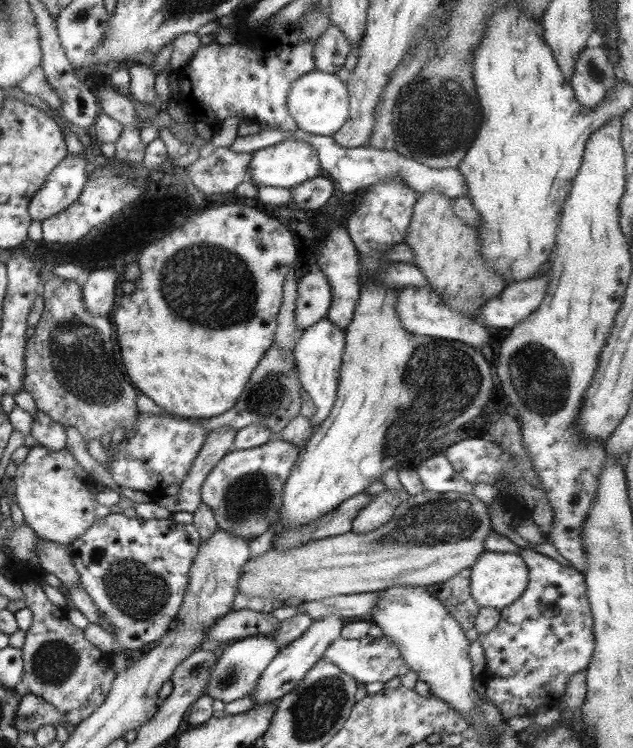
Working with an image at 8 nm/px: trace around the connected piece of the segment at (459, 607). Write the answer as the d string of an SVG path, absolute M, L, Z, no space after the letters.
M463 569L450 580L437 585L431 584L426 588L426 593L434 596L464 631L474 627L480 609L471 597L469 577L470 570Z

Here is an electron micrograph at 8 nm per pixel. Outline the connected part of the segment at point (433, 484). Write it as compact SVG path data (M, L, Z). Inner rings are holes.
M443 454L427 458L419 464L416 474L424 491L437 494L461 493L471 494L474 486L466 482L449 465Z

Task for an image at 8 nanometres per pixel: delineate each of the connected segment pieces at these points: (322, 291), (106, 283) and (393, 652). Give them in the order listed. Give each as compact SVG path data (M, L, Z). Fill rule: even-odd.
M319 270L307 272L296 282L293 312L295 326L303 330L323 319L331 306L332 298L331 286L327 284L325 274Z
M109 267L88 272L79 288L85 313L89 313L89 317L106 316L113 308L115 284L121 282L117 276L117 270Z
M365 635L359 639L345 639L339 637L336 641L325 648L322 658L331 661L331 664L338 666L345 674L353 677L359 685L372 682L387 682L395 676L401 678L408 670L407 664L401 658L396 644L391 640L381 636L373 638Z

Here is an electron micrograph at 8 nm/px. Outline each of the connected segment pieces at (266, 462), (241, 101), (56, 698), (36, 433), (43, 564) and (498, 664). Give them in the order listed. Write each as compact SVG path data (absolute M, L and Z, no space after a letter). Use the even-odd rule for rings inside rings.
M273 440L256 448L235 450L226 453L209 472L200 487L200 503L205 504L213 514L216 526L223 531L231 532L233 536L241 536L250 542L263 534L278 518L281 507L281 496L284 483L289 477L291 467L298 459L298 448L284 441Z
M315 2L309 4L308 9L302 12L302 15L299 15L293 24L289 24L281 30L267 31L263 23L249 26L251 30L255 31L255 34L251 34L252 39L248 39L247 43L227 42L223 46L215 42L200 45L189 63L176 71L180 78L189 82L189 90L183 92L183 100L181 100L181 104L187 106L188 120L194 124L213 127L219 126L229 116L237 116L243 117L248 122L265 122L266 128L269 129L293 133L297 129L297 124L286 112L286 91L294 80L314 69L311 52L313 52L317 38L328 28L329 24L327 9L319 8L318 2Z
M34 580L22 581L19 585L23 591L23 601L25 606L32 612L32 621L25 631L22 652L22 675L21 684L25 686L27 692L41 697L49 703L65 722L75 726L81 723L86 716L89 716L105 700L115 673L109 668L109 656L102 653L95 645L92 645L85 638L84 631L71 625L66 617L66 610L53 605L42 592L41 586Z
M37 411L32 417L29 434L42 448L49 451L60 452L65 449L65 427L49 420L42 412Z
M39 539L35 556L39 558L39 567L44 573L55 575L67 589L80 588L79 576L64 546Z
M520 548L516 552L526 564L528 572L528 586L525 588L525 591L521 594L520 598L517 598L517 600L514 600L509 606L505 606L505 608L500 610L500 619L497 625L495 625L495 627L487 633L479 633L476 638L476 640L481 644L483 656L486 662L483 669L485 676L487 676L487 678L483 680L485 687L483 697L485 697L489 703L493 704L493 707L497 707L497 711L501 713L501 717L503 717L505 722L509 718L513 718L513 716L530 716L533 712L535 712L537 706L554 706L557 704L564 695L569 677L579 671L582 671L586 668L587 664L589 664L589 659L591 658L591 654L593 654L594 646L593 619L590 611L590 604L586 596L584 575L575 570L573 567L560 564L539 552L533 551L533 549Z

